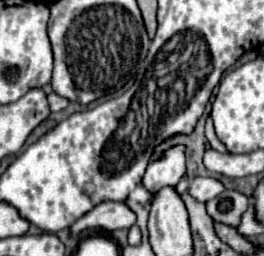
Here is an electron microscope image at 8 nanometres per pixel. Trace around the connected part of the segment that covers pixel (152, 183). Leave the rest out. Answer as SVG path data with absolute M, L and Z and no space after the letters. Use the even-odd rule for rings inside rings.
M175 146L175 148L167 150L167 154L161 160L149 162L143 182L141 182L141 186L149 194L149 204L153 202L153 196L161 188L165 188L165 186L175 188L179 184L179 180L185 176L185 154L183 152L185 152L183 146Z

